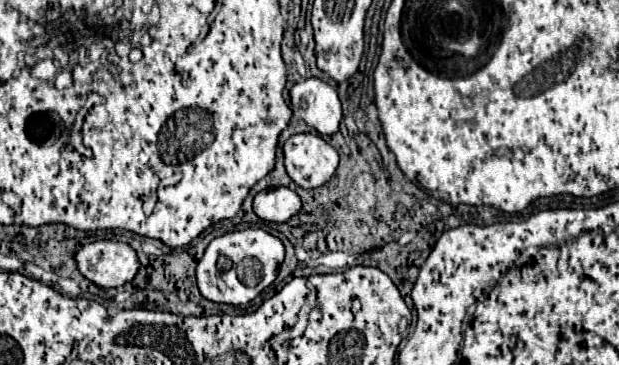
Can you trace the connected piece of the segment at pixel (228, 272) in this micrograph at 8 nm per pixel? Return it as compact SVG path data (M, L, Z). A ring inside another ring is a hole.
M243 229L213 239L201 261L197 263L197 285L205 299L215 303L243 305L253 301L265 287L269 287L285 259L285 247L279 237L263 229Z

